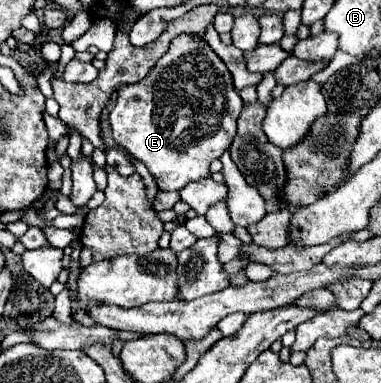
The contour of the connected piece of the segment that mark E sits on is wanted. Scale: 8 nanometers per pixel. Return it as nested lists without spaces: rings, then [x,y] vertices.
[[[180,34],[142,82],[118,90],[110,124],[114,140],[150,170],[158,190],[172,192],[210,176],[210,162],[220,158],[236,136],[240,110],[242,98],[234,90],[226,64],[206,40]]]

